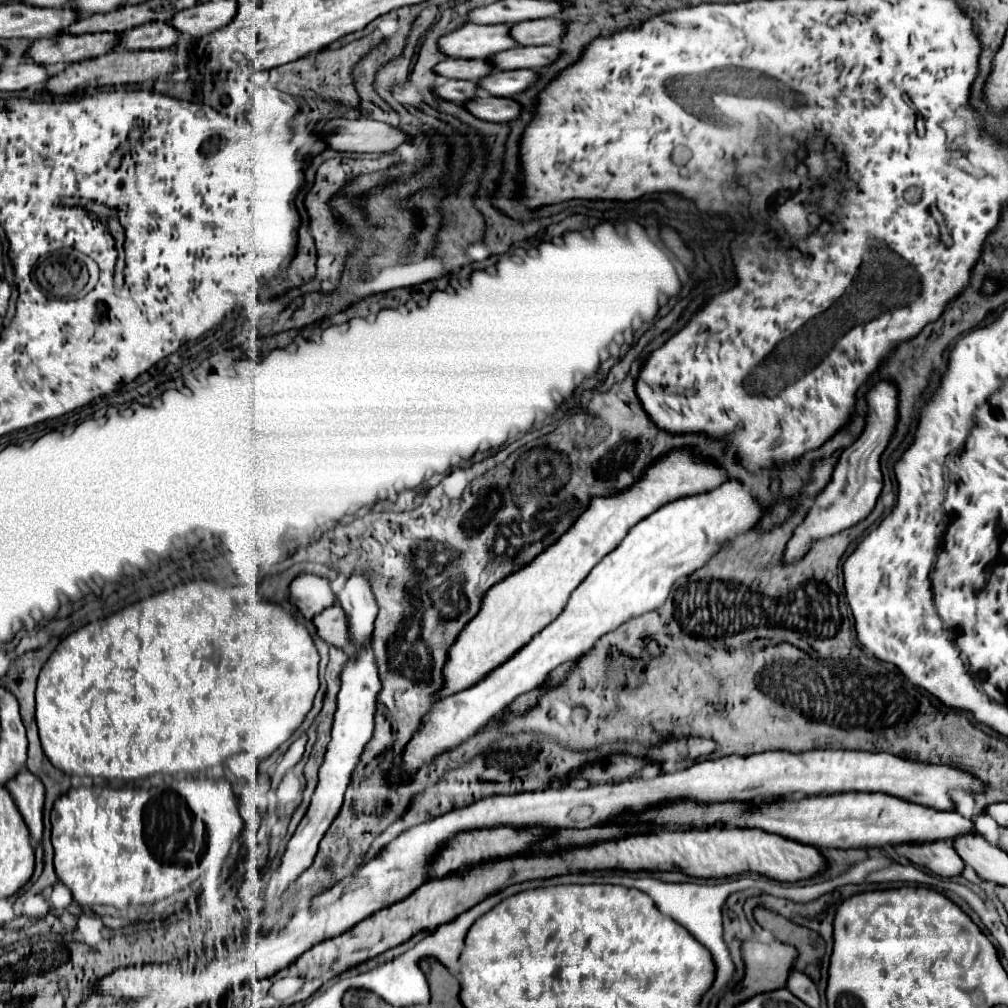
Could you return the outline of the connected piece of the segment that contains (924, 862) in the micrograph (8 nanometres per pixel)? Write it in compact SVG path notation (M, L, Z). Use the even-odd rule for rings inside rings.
M947 841L939 843L899 843L899 847L893 847L895 859L907 859L919 867L931 869L935 875L941 877L953 877L961 875L965 863L955 853L953 845Z

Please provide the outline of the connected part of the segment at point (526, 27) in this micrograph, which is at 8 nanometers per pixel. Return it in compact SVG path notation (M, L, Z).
M535 19L511 25L511 37L517 45L557 45L563 37L563 21L561 19Z

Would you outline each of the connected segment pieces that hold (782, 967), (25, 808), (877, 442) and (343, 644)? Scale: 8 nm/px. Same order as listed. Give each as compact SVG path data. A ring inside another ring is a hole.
M749 939L743 941L741 951L745 961L745 977L735 991L737 1001L745 1001L757 993L785 987L785 981L793 967L793 959L797 955L795 947L781 941L761 943Z
M21 771L7 783L7 789L11 791L27 827L31 833L33 847L41 841L43 835L43 803L45 803L45 791L43 783L39 783L37 775L31 775L31 771Z
M889 381L877 383L867 395L867 405L869 405L869 415L867 415L865 431L849 449L841 453L829 485L817 495L813 507L807 513L807 519L803 519L795 529L795 535L785 549L787 561L803 557L815 539L823 539L843 529L849 529L873 511L883 489L879 457L885 451L887 443L891 441L891 435L897 425L897 387Z
M339 605L329 607L329 611L323 611L319 617L313 619L317 633L323 641L337 649L347 649L349 635L347 635L347 615L343 615L343 609Z

